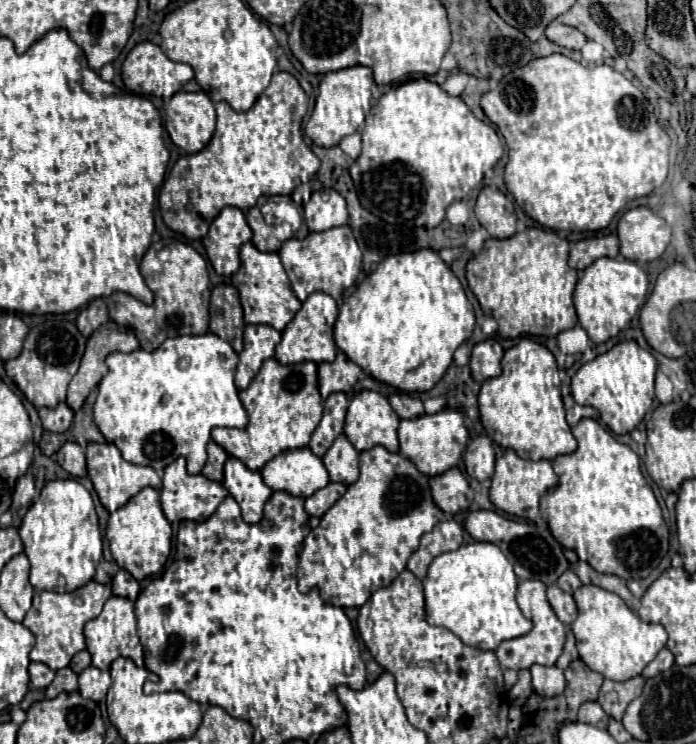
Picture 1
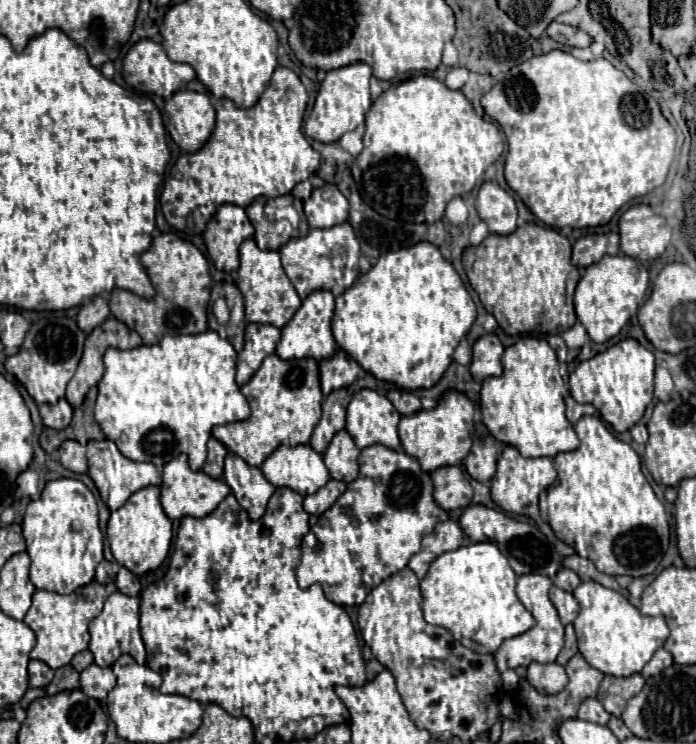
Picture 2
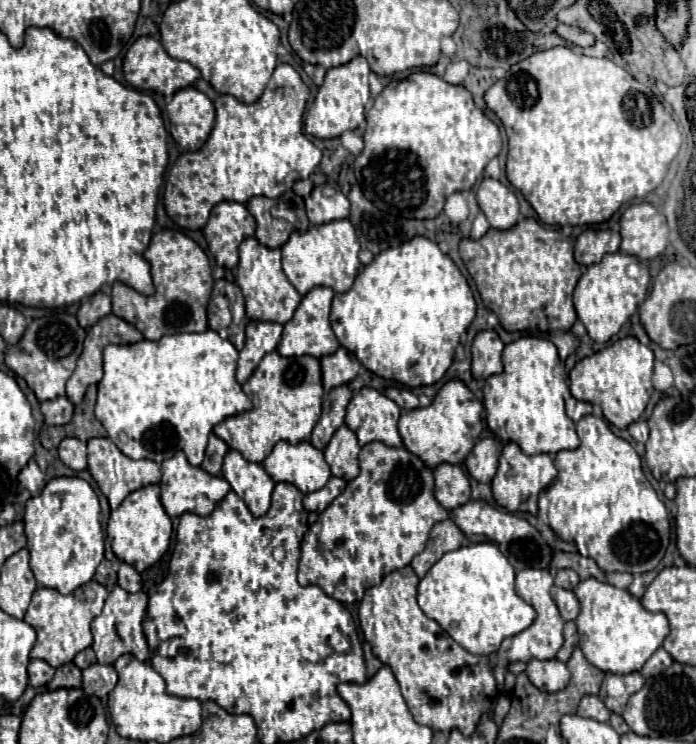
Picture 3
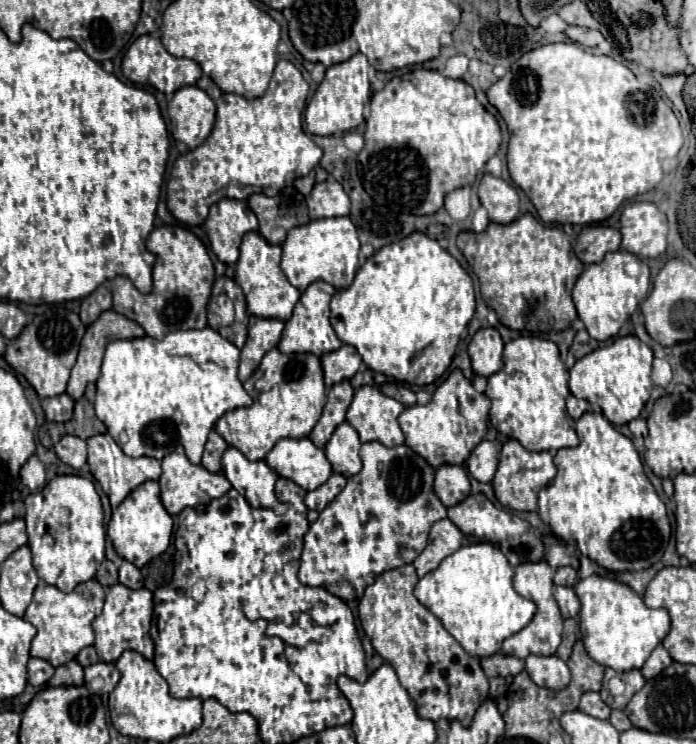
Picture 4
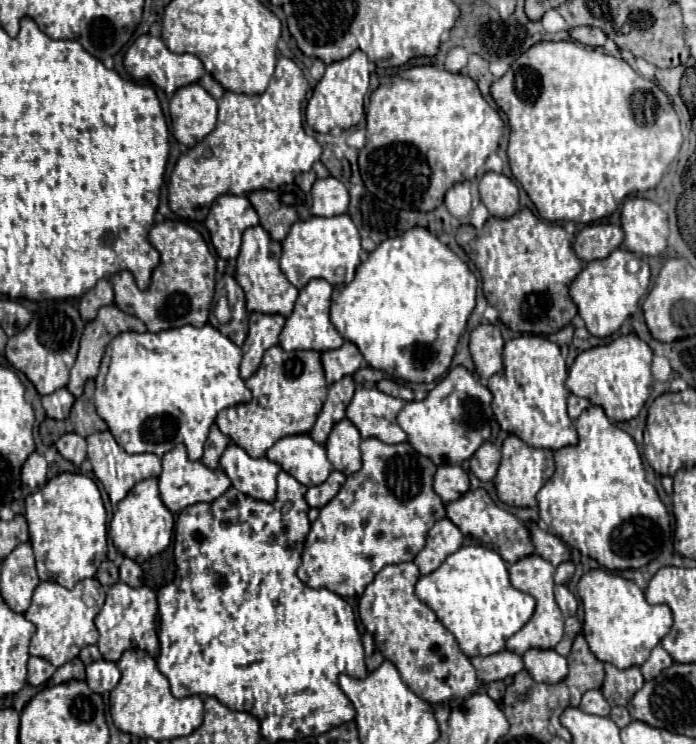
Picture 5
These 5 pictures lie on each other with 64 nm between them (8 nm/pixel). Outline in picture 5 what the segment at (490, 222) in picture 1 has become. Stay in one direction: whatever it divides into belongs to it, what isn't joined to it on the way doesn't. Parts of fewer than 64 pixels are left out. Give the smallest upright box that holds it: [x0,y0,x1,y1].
[480,172,520,218]

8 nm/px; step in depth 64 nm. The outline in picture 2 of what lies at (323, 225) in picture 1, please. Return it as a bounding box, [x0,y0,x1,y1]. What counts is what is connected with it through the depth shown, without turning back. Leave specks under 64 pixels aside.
[304,184,348,228]

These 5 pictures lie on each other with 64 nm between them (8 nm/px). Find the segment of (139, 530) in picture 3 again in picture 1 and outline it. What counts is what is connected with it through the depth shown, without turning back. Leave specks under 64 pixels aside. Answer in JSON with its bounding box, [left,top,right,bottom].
[106,488,172,580]

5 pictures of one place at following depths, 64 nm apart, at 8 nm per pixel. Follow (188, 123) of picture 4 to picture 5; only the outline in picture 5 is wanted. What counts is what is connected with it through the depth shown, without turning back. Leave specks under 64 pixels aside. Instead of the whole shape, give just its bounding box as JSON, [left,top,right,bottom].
[170,84,216,148]

